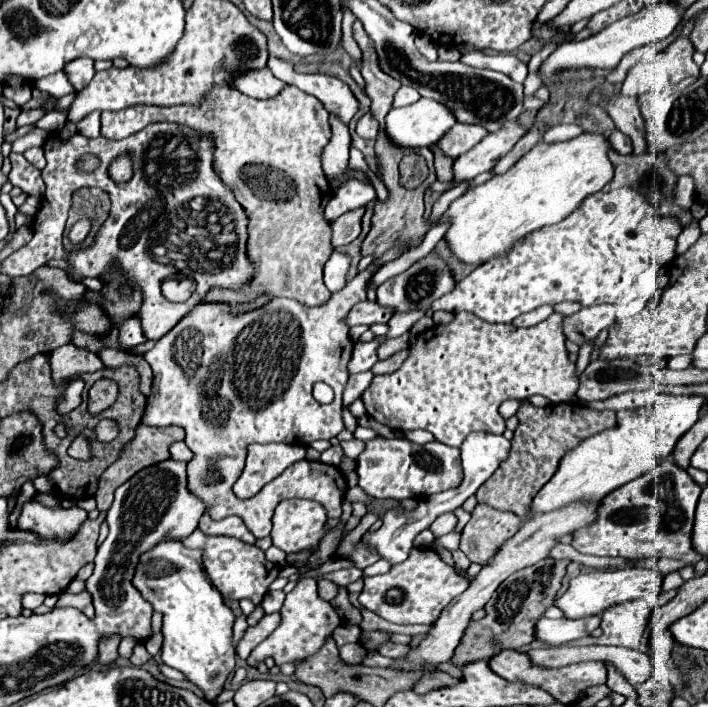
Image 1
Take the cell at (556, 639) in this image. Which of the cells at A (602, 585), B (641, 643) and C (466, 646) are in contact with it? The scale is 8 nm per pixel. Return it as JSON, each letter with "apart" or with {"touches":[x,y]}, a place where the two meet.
{"A":{"touches":[581,617]},"B":{"touches":[578,639]},"C":{"touches":[535,625]}}

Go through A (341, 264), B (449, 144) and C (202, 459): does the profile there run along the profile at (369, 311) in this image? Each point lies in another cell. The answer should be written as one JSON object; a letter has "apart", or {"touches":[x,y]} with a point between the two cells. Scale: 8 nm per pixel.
{"A":"apart","B":"apart","C":{"touches":[349,311]}}

